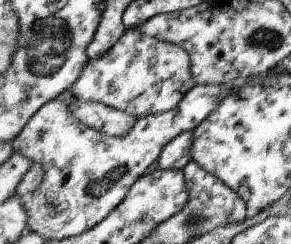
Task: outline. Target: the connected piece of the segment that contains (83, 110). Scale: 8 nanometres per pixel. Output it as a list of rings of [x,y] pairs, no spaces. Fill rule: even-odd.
[[[77,97],[69,105],[69,110],[84,125],[115,137],[127,136],[138,121],[135,115],[127,111],[110,107],[105,103],[80,101]]]

